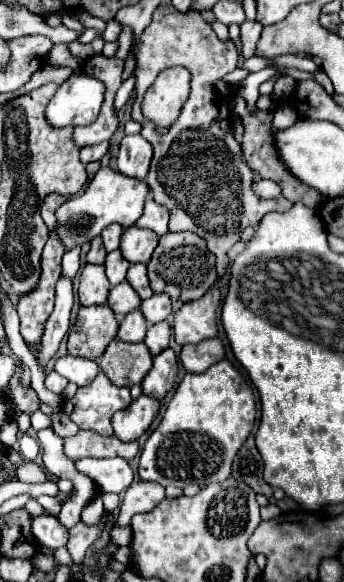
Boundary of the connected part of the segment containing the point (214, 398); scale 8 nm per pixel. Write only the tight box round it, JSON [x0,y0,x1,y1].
[139,359,255,489]

